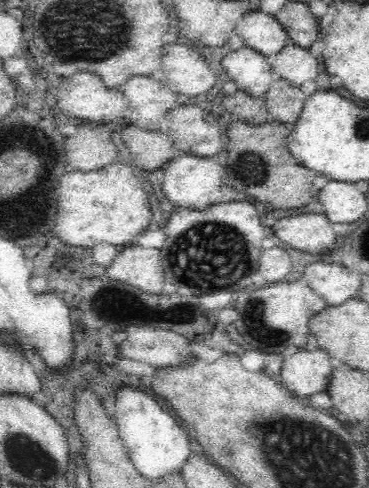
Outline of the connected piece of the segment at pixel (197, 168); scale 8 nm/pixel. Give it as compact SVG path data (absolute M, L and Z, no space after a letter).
M178 153L168 162L168 168L160 170L163 176L162 188L166 198L178 208L204 210L210 204L222 202L222 174L220 164L214 158L202 158L194 154Z

